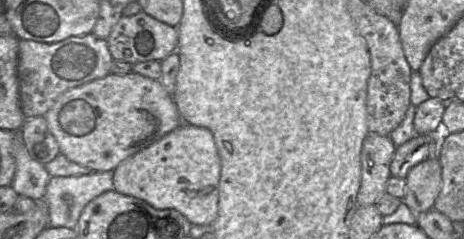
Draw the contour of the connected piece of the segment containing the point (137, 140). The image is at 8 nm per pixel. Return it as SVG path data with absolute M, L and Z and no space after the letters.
M133 72L125 75L109 73L66 90L45 113L44 118L57 141L60 154L92 171L114 171L122 161L160 140L183 123L173 96L164 89L159 80Z

